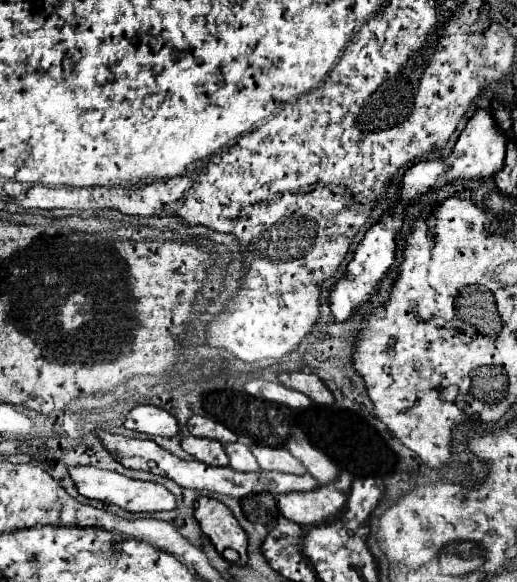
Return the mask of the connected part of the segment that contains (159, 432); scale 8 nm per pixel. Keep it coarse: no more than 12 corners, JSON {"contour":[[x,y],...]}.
{"contour":[[151,404],[135,406],[125,428],[151,436],[177,436],[177,420]]}

